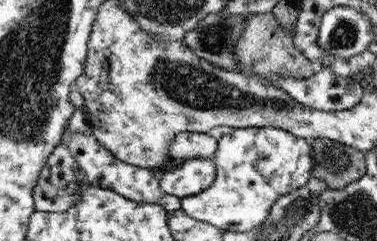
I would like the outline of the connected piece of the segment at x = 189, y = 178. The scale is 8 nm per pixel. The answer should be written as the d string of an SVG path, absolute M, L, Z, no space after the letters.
M188 158L177 169L158 174L158 187L177 198L188 197L205 190L215 178L212 158Z

